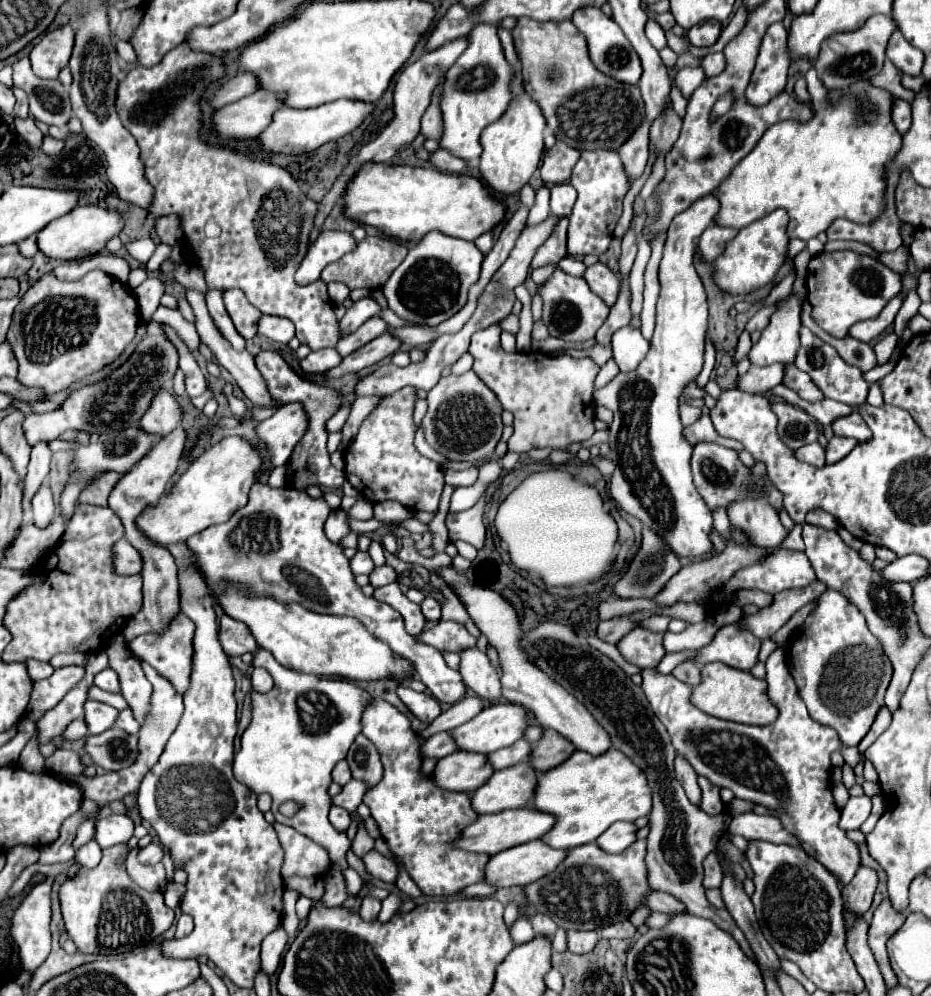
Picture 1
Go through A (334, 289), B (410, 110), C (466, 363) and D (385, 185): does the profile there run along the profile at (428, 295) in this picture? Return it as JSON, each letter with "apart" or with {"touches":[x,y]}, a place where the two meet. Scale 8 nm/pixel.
{"A":"apart","B":"apart","C":"apart","D":{"touches":[446,234]}}

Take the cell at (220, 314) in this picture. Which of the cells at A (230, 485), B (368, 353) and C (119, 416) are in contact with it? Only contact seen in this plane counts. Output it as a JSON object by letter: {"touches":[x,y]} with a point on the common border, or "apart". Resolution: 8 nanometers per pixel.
{"A":"apart","B":"apart","C":"apart"}

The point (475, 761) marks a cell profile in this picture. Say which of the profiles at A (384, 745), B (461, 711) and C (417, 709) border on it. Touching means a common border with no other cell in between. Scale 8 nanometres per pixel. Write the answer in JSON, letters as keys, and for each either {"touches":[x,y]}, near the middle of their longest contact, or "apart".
{"A":{"touches":[446,789]},"B":"apart","C":"apart"}

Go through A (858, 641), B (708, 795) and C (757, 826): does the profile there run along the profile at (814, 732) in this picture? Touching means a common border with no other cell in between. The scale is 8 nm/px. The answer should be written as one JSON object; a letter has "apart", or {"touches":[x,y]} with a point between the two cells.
{"A":{"touches":[807,708]},"B":{"touches":[710,781]},"C":{"touches":[788,831]}}

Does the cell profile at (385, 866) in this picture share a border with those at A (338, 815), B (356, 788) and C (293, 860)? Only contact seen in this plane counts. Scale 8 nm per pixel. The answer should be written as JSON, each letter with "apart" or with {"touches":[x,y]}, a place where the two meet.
{"A":"apart","B":"apart","C":"apart"}

